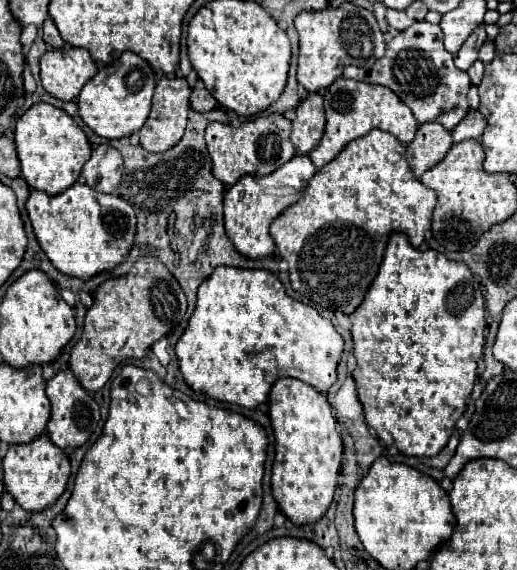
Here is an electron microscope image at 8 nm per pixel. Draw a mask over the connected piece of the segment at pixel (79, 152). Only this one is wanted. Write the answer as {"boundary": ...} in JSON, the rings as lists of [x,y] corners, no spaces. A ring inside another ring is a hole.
{"boundary":[[[38,102],[16,122],[16,150],[22,166],[22,178],[34,190],[46,194],[60,194],[78,182],[82,166],[86,164],[92,146],[82,128],[60,108]]]}

